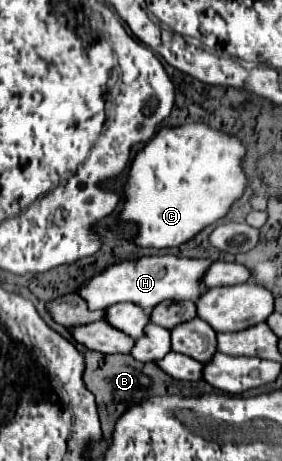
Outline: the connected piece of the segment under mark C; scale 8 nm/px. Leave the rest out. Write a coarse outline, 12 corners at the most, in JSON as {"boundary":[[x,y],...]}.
{"boundary":[[163,127],[133,159],[121,219],[177,247],[243,195],[243,143]]}

